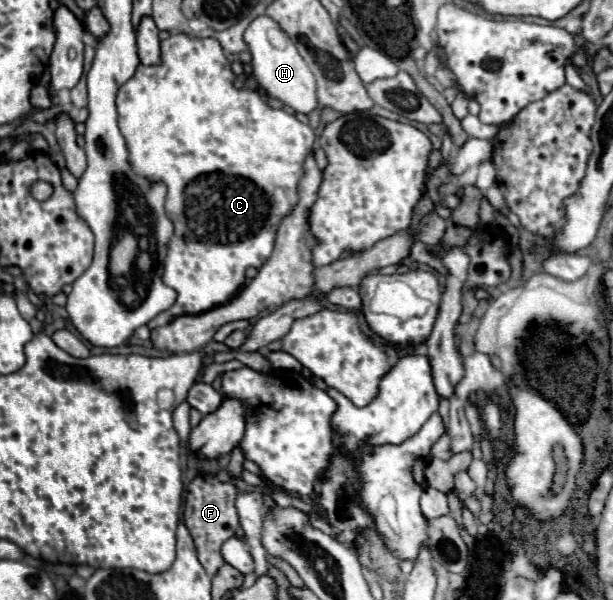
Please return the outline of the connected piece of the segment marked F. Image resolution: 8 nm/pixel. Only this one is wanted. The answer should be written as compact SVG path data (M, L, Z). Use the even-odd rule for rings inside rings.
M198 475L188 485L186 507L184 507L184 525L188 527L188 531L194 539L194 545L196 545L198 559L210 577L224 565L224 559L220 555L220 545L226 539L230 539L232 535L236 535L236 531L240 529L238 513L234 507L236 495L238 495L236 487L230 481L220 483L216 477L210 477L210 475Z

